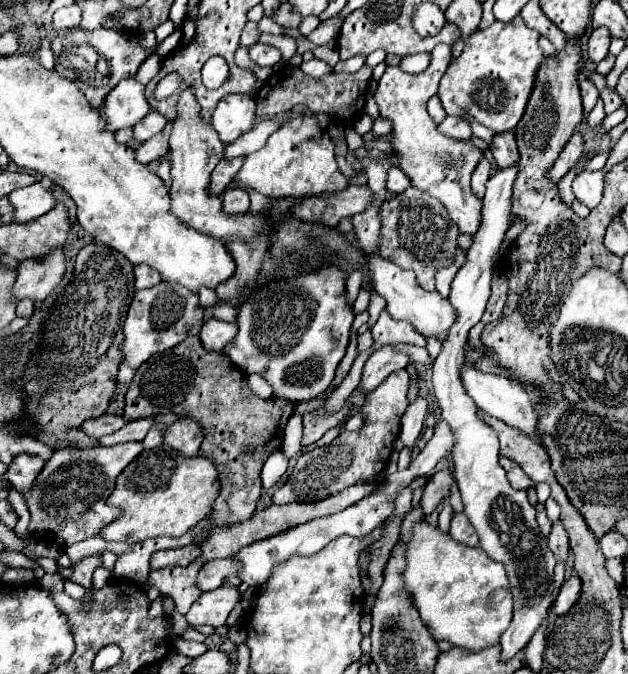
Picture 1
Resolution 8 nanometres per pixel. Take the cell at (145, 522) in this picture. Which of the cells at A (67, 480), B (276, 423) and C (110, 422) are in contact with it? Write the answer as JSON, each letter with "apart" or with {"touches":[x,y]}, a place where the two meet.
{"A":{"touches":[112,492]},"B":{"touches":[217,481]},"C":"apart"}

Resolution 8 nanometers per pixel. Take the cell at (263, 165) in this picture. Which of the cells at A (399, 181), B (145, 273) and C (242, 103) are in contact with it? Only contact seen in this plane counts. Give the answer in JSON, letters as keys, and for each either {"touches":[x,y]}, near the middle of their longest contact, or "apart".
{"A":"apart","B":"apart","C":"apart"}

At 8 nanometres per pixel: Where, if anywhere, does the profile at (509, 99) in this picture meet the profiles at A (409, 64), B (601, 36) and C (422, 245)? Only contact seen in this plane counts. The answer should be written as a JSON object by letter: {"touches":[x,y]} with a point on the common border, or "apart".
{"A":"apart","B":"apart","C":"apart"}

